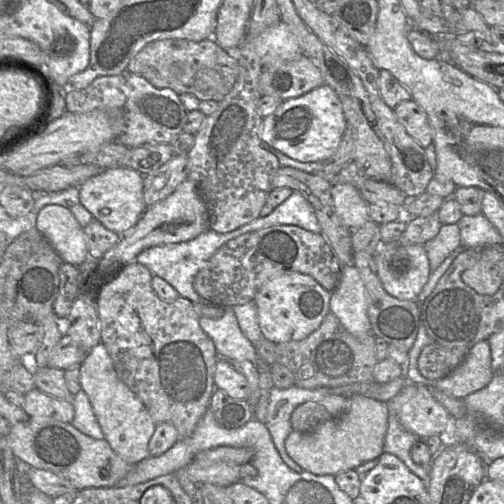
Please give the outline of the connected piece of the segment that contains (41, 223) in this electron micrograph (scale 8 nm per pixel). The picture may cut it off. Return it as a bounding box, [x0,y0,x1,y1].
[36,204,87,266]

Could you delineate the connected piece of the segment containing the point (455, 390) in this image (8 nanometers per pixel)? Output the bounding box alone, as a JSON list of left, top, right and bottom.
[434,340,493,399]

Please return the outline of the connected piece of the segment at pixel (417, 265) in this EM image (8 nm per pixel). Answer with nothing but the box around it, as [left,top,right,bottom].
[376,241,432,301]

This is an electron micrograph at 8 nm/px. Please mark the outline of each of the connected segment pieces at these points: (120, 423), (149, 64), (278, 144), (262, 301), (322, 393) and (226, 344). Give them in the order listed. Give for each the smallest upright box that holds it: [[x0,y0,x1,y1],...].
[[79,343,156,465],[126,39,239,102],[260,84,347,162],[253,272,331,343],[262,385,352,473],[199,308,258,361]]

